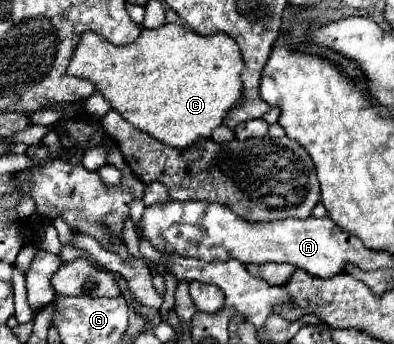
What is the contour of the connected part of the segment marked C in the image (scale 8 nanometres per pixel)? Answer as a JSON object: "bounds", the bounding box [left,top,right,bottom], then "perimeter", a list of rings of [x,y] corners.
{"bounds":[67,24,243,148],"perimeter":[[[165,24],[157,30],[143,28],[141,36],[127,46],[115,46],[93,32],[85,32],[77,42],[67,74],[89,80],[95,86],[95,92],[103,94],[111,108],[125,116],[133,126],[169,146],[187,148],[195,138],[209,138],[211,132],[223,124],[227,112],[241,100],[241,70],[243,60],[239,48],[229,36],[199,36],[179,24]]]}

